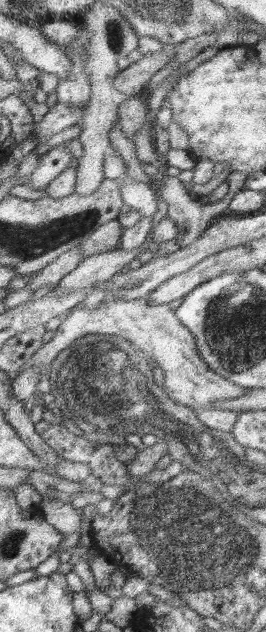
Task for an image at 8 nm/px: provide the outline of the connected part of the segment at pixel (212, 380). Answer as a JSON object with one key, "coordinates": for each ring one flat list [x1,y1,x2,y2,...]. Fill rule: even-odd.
{"coordinates":[[105,298,101,301,101,306,97,309,88,310,84,308,84,303,80,303,77,307,70,311,70,313,63,318,63,322,56,330,54,338,46,343,22,368,22,372,26,368,34,367,36,371,42,371,45,373,48,367,54,362,54,359,72,343,75,343,78,339,90,334,100,335,115,335,117,337,126,339,129,343,132,343,134,347,141,350,148,359,154,360,158,367,164,370,166,373,165,383,163,389,170,399,197,410,218,410,218,401,230,400,238,397,243,397,249,389,238,386,236,383,217,375,212,372,208,364,204,362,204,359,200,356,199,348,196,344,194,334,192,334,184,325,176,318,175,311,172,311,168,304,160,303,148,303,148,299,110,299]]}

